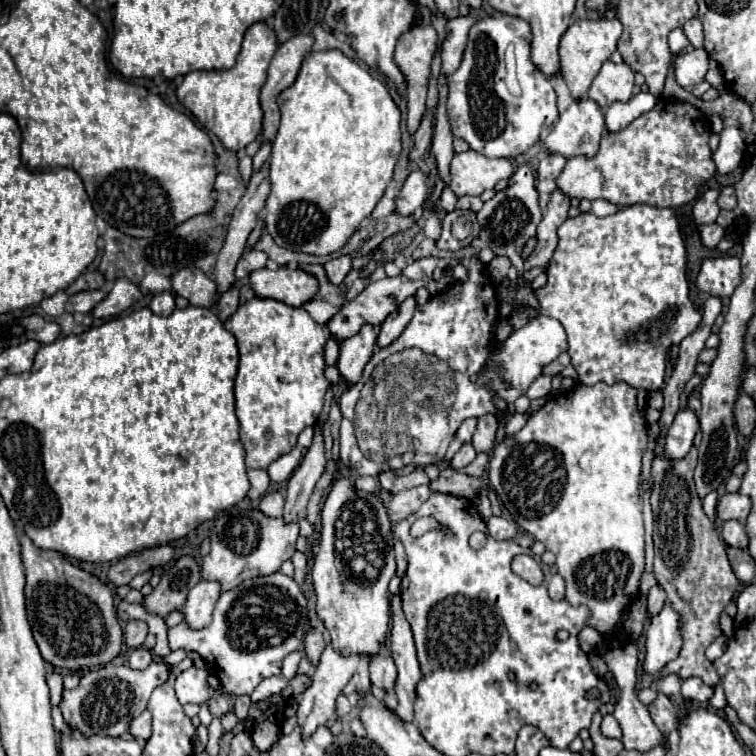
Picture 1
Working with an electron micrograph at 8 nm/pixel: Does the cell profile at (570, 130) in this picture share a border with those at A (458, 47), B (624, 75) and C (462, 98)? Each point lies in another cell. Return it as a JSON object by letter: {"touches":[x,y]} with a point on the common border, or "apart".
{"A":"apart","B":{"touches":[597,104]},"C":{"touches":[551,127]}}

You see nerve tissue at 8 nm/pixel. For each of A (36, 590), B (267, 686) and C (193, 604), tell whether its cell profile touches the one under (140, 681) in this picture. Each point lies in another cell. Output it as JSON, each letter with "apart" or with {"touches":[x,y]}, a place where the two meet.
{"A":{"touches":[96,667]},"B":"apart","C":"apart"}

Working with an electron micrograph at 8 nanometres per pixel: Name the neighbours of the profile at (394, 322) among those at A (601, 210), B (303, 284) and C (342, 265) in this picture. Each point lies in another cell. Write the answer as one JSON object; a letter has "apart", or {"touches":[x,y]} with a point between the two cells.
{"A":"apart","B":"apart","C":"apart"}

